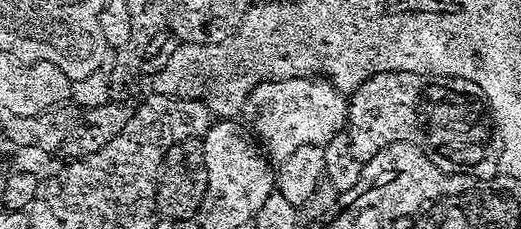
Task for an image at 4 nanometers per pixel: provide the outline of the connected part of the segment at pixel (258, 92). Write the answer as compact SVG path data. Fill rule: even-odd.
M321 76L284 78L259 84L247 96L243 122L270 159L280 160L303 146L324 146L345 126L347 98Z

